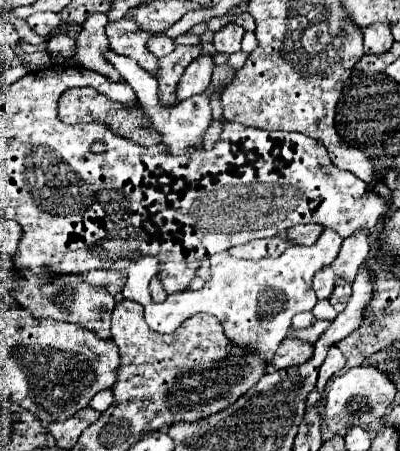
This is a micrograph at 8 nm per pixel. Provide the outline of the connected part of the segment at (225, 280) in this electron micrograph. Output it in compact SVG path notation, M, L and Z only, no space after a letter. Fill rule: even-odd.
M323 230L319 240L311 246L291 246L279 258L265 260L241 260L227 252L215 254L213 278L201 290L169 294L165 302L153 302L149 294L149 278L155 274L155 256L141 256L127 268L127 284L123 296L135 300L145 308L145 320L152 330L161 334L173 333L186 319L197 314L213 314L229 338L231 344L255 352L265 364L273 362L273 354L281 340L289 334L291 318L299 312L309 312L317 304L313 292L313 276L323 266L331 264L341 248L343 238L335 230ZM149 260L153 264L149 264Z

